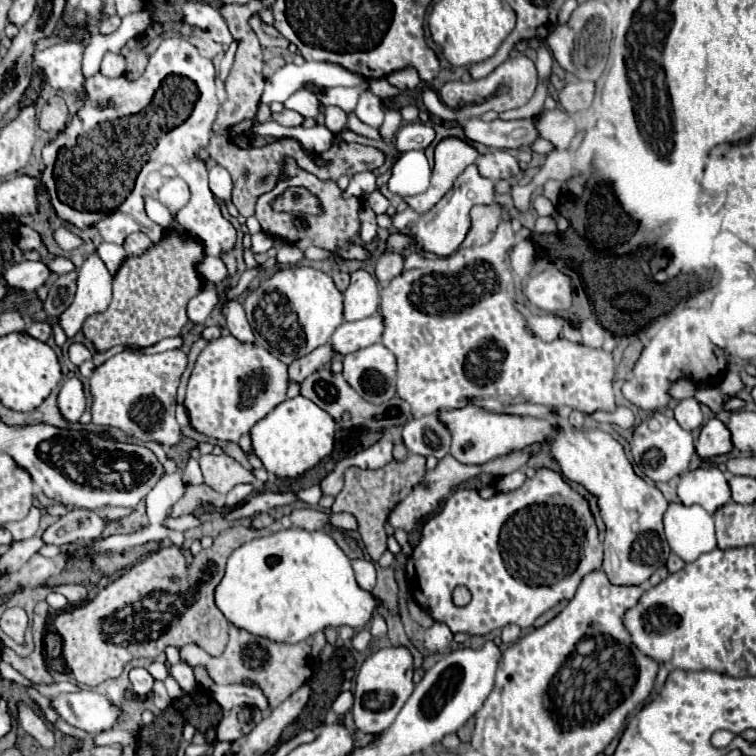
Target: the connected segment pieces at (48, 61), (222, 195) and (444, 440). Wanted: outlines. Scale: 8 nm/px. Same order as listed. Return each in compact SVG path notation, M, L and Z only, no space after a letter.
M89 35L81 43L57 43L47 49L35 51L33 65L41 69L51 87L63 91L81 91L83 89L83 73L81 73L81 55L85 45L89 43Z
M213 165L209 169L209 189L211 189L211 193L217 199L227 203L231 199L231 187L233 187L233 181L231 181L229 171L221 165Z
M425 415L411 419L403 427L403 443L409 453L419 453L423 457L433 455L443 459L449 453L451 433L439 423L437 415Z

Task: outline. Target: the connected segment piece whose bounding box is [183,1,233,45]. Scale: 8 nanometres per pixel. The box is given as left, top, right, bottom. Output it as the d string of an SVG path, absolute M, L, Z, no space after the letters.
M189 1L183 5L183 17L189 25L195 27L203 27L203 29L211 29L211 35L215 37L215 41L229 45L233 41L229 27L225 25L225 19L221 17L219 9L207 3L197 3L197 1Z

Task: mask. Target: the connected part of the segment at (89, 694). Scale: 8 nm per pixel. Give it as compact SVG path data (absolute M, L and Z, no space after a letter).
M87 689L79 693L61 693L53 699L51 705L69 725L95 735L115 727L121 715L121 709L113 705L105 695Z

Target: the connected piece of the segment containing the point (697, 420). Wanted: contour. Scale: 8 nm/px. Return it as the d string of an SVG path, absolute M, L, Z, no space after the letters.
M695 397L681 399L675 407L675 419L685 431L695 431L703 423L703 413L701 413L701 403Z

